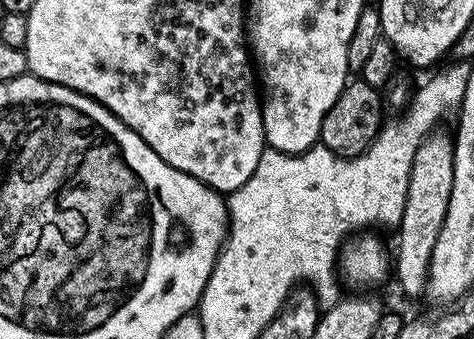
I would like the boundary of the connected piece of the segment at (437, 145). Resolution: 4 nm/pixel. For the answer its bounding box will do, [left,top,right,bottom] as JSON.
[393,130,455,296]

